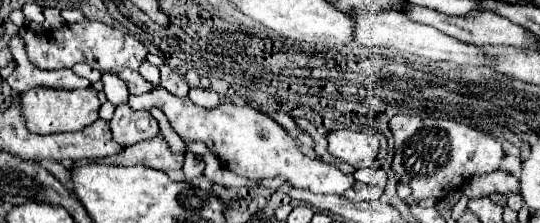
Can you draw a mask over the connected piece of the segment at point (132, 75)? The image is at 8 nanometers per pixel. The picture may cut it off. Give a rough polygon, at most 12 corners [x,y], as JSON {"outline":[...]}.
{"outline":[[97,20],[37,34],[21,28],[29,60],[59,70],[77,62],[117,74],[129,94],[147,48]]}

